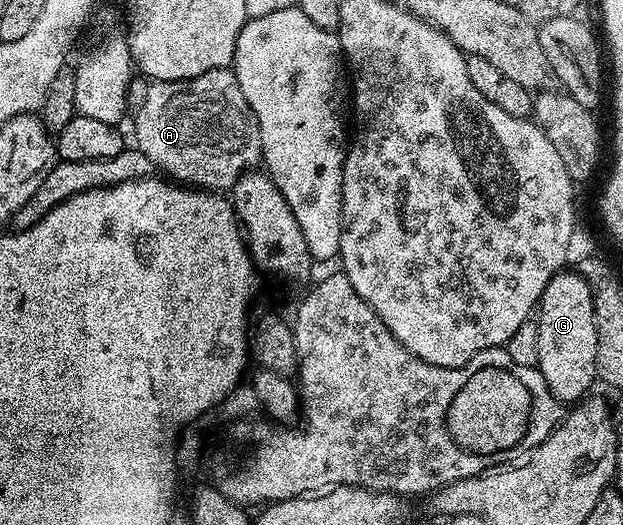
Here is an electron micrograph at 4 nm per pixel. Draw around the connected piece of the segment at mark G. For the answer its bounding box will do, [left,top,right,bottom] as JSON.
[537,270,599,406]

